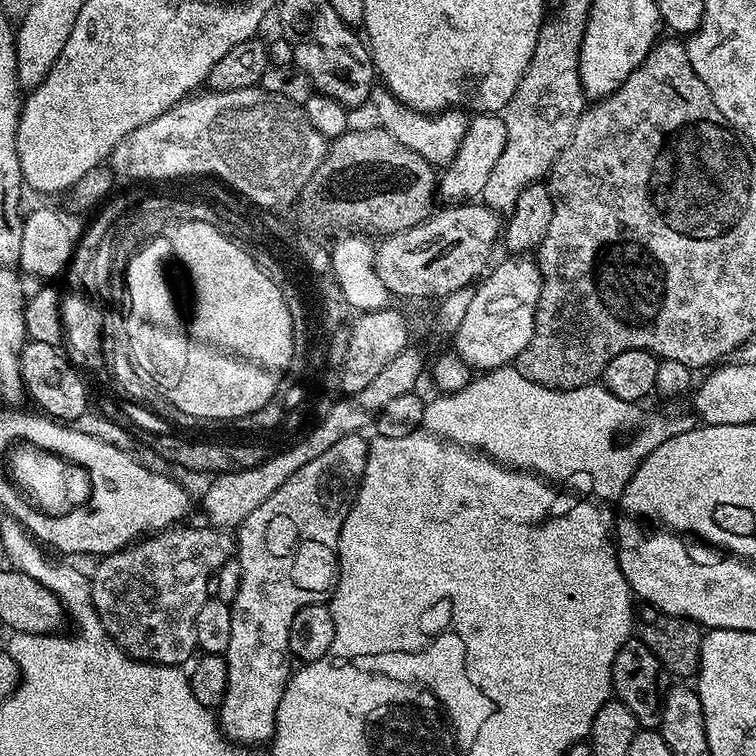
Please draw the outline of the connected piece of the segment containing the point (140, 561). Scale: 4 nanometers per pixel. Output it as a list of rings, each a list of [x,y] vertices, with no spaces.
[[[212,526],[184,527],[169,527],[129,544],[121,552],[112,552],[103,557],[97,563],[100,565],[90,572],[92,605],[100,616],[102,626],[125,654],[133,656],[135,660],[145,660],[147,664],[184,666],[184,663],[187,665],[193,659],[192,652],[197,651],[198,610],[202,610],[202,606],[210,599],[210,585],[216,573],[234,552],[234,540],[228,537],[231,535],[227,531],[217,531]]]

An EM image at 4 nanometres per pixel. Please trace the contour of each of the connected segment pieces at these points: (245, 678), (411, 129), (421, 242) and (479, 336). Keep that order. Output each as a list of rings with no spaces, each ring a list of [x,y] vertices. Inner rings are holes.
[[[360,434],[342,438],[334,448],[326,450],[326,454],[318,454],[318,458],[314,458],[314,462],[306,462],[306,466],[302,466],[302,470],[298,470],[298,474],[290,474],[290,478],[286,478],[286,482],[282,482],[282,486],[278,486],[278,490],[274,490],[274,494],[270,494],[270,498],[266,498],[266,502],[262,502],[262,506],[258,506],[258,510],[254,510],[254,514],[250,514],[240,523],[238,529],[238,535],[240,535],[240,540],[238,536],[238,559],[242,570],[242,582],[238,588],[238,594],[230,601],[232,605],[232,630],[230,630],[230,646],[226,653],[228,681],[226,682],[226,698],[221,702],[218,709],[220,731],[233,745],[267,745],[276,732],[278,706],[282,702],[282,694],[286,690],[289,679],[294,672],[294,667],[292,668],[294,657],[290,650],[290,622],[294,622],[294,616],[303,607],[308,604],[325,603],[336,590],[336,578],[340,570],[338,542],[342,534],[342,526],[346,522],[346,514],[350,514],[352,505],[356,502],[356,495],[360,489],[360,480],[364,477],[364,471],[366,470],[369,441],[367,439],[363,440],[364,438]]]
[[[383,86],[373,87],[370,108],[376,111],[375,123],[379,127],[394,134],[398,142],[414,150],[414,154],[426,158],[426,162],[433,166],[448,165],[458,154],[458,146],[462,146],[462,138],[466,138],[469,117],[462,108],[446,108],[442,112],[431,114],[419,112],[409,104],[402,103],[390,89]]]
[[[483,202],[444,206],[441,212],[440,209],[433,211],[418,226],[383,237],[379,241],[381,244],[375,245],[376,273],[378,278],[382,278],[382,286],[386,286],[393,297],[443,298],[454,290],[469,287],[481,275],[488,251],[495,240],[497,243],[501,230],[501,217]]]
[[[532,258],[508,259],[512,260],[498,265],[488,277],[485,275],[475,285],[466,318],[462,318],[462,326],[458,326],[454,334],[455,355],[469,369],[491,370],[511,365],[516,356],[526,350],[532,337],[536,299],[540,293],[540,269]]]

